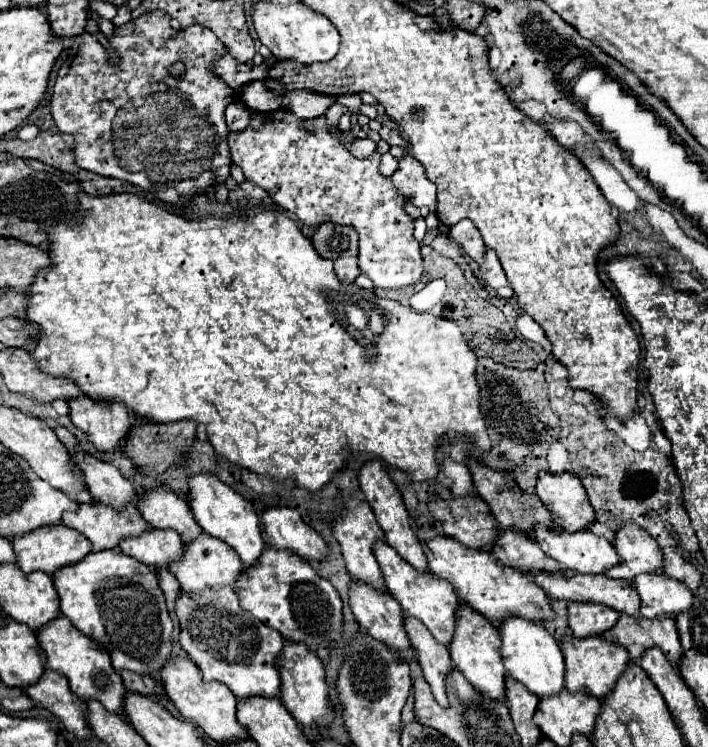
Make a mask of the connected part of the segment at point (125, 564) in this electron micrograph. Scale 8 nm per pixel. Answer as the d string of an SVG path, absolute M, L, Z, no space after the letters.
M109 549L89 553L71 569L53 573L53 583L61 601L61 615L97 641L109 653L115 669L151 677L159 675L171 657L173 621L153 569L133 561L133 557L125 557L119 549Z

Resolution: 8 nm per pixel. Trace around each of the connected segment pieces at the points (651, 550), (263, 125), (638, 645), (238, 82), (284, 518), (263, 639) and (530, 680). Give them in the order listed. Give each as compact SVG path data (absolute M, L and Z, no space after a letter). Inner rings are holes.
M629 523L617 529L613 537L613 547L617 549L621 561L609 569L609 577L631 581L641 573L661 573L663 571L663 553L641 527Z
M277 109L271 113L253 113L249 129L243 133L229 135L229 149L231 159L237 163L247 181L261 185L269 197L283 209L295 213L299 221L307 225L321 225L325 221L339 223L339 225L353 225L359 233L358 266L375 287L385 289L399 289L405 285L413 285L421 279L423 273L423 259L419 251L419 243L413 237L413 219L405 213L405 197L393 189L393 183L379 173L379 153L373 153L367 159L353 157L339 141L339 137L331 135L329 131L321 131L323 117L309 121L307 129L295 123L295 115L285 109Z
M621 613L617 625L611 629L613 641L623 645L631 659L639 659L643 651L649 647L659 647L667 659L677 667L679 657L681 657L681 643L679 643L679 633L675 627L675 619L671 617L657 617L657 619L637 619L625 617Z
M225 55L213 63L213 73L217 73L217 77L221 77L231 89L235 89L239 93L239 89L243 85L247 85L255 79L261 79L267 73L267 65L247 67L245 63L239 63L237 59Z
M263 507L259 519L263 541L275 549L291 549L303 559L321 561L329 547L317 531L303 523L299 511L289 507Z
M231 587L209 589L205 593L197 593L197 597L181 593L181 597L175 601L175 613L181 625L179 643L191 661L197 663L205 681L219 681L227 685L237 699L253 695L279 695L281 679L275 659L283 649L283 637L241 609Z
M505 617L505 625L499 627L501 655L507 675L521 681L533 695L547 697L557 695L565 685L565 661L563 651L553 635L543 625L533 621L521 621L521 617Z

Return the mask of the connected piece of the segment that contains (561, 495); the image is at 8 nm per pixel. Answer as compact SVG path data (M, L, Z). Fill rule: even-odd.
M541 471L537 477L535 493L551 511L553 523L565 531L581 531L593 525L595 511L589 505L581 479L571 473L553 475Z

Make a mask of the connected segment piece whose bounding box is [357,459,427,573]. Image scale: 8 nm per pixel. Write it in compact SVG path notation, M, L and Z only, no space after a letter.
M373 459L373 461L367 461L367 463L359 469L357 479L359 479L359 487L361 487L363 495L365 495L365 499L369 501L369 505L371 505L371 509L373 509L377 521L379 521L379 527L381 527L383 533L385 533L385 541L387 541L405 561L409 561L417 571L421 571L421 573L427 571L427 557L425 557L425 553L423 553L423 549L421 549L419 539L415 537L415 533L413 533L413 529L411 529L411 525L409 525L409 513L407 513L407 509L405 509L403 497L401 497L399 489L395 487L395 483L391 481L391 477L387 475L385 467L383 467L379 461L375 461L375 459Z

